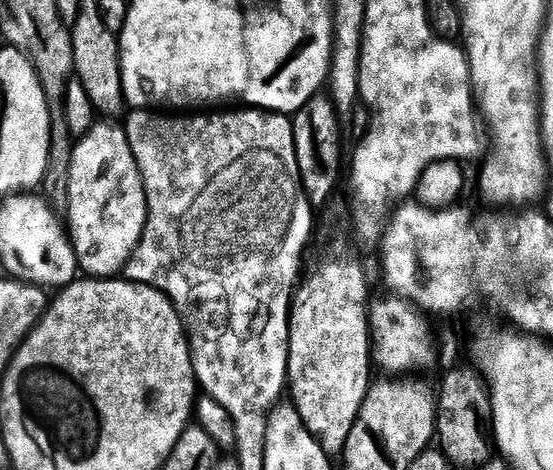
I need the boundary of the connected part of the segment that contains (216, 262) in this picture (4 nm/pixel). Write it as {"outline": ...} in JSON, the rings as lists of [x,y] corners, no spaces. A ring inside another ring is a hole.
{"outline":[[[249,106],[239,107],[239,112],[218,112],[222,110],[214,110],[211,116],[202,116],[206,114],[194,114],[198,116],[161,116],[163,113],[158,110],[134,110],[129,114],[130,117],[124,121],[124,127],[126,129],[126,137],[130,143],[130,149],[132,154],[136,158],[136,166],[140,170],[142,175],[142,181],[144,182],[144,194],[146,195],[146,213],[147,222],[144,226],[143,236],[139,240],[139,244],[136,246],[136,250],[132,254],[132,258],[126,263],[124,269],[125,279],[132,280],[136,284],[147,284],[152,286],[156,290],[160,290],[167,296],[167,298],[174,304],[174,309],[182,315],[182,323],[186,326],[186,339],[191,342],[197,342],[196,351],[193,353],[194,357],[194,372],[202,372],[202,356],[210,356],[210,328],[198,328],[198,324],[202,324],[202,320],[206,320],[206,324],[210,324],[210,320],[214,320],[214,292],[218,292],[218,268],[262,268],[262,264],[266,264],[267,257],[271,256],[276,251],[278,245],[278,236],[282,237],[282,232],[286,233],[286,220],[291,220],[290,215],[296,212],[298,208],[298,194],[300,195],[300,189],[302,188],[302,180],[300,174],[300,168],[297,165],[296,160],[296,146],[293,145],[293,122],[289,115],[280,112],[268,112],[261,108],[251,108]]]}

